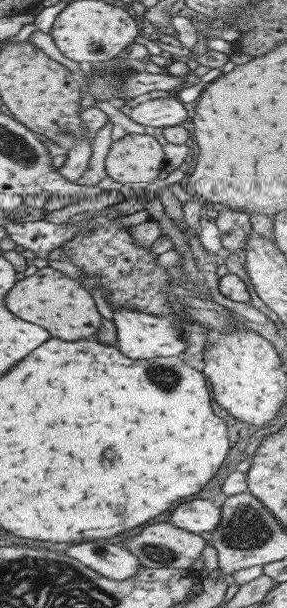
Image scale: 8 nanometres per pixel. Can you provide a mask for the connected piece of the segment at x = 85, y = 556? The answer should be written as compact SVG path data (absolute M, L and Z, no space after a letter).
M91 541L83 545L67 547L67 556L107 577L123 581L137 575L140 562L123 547L109 545L103 541Z

